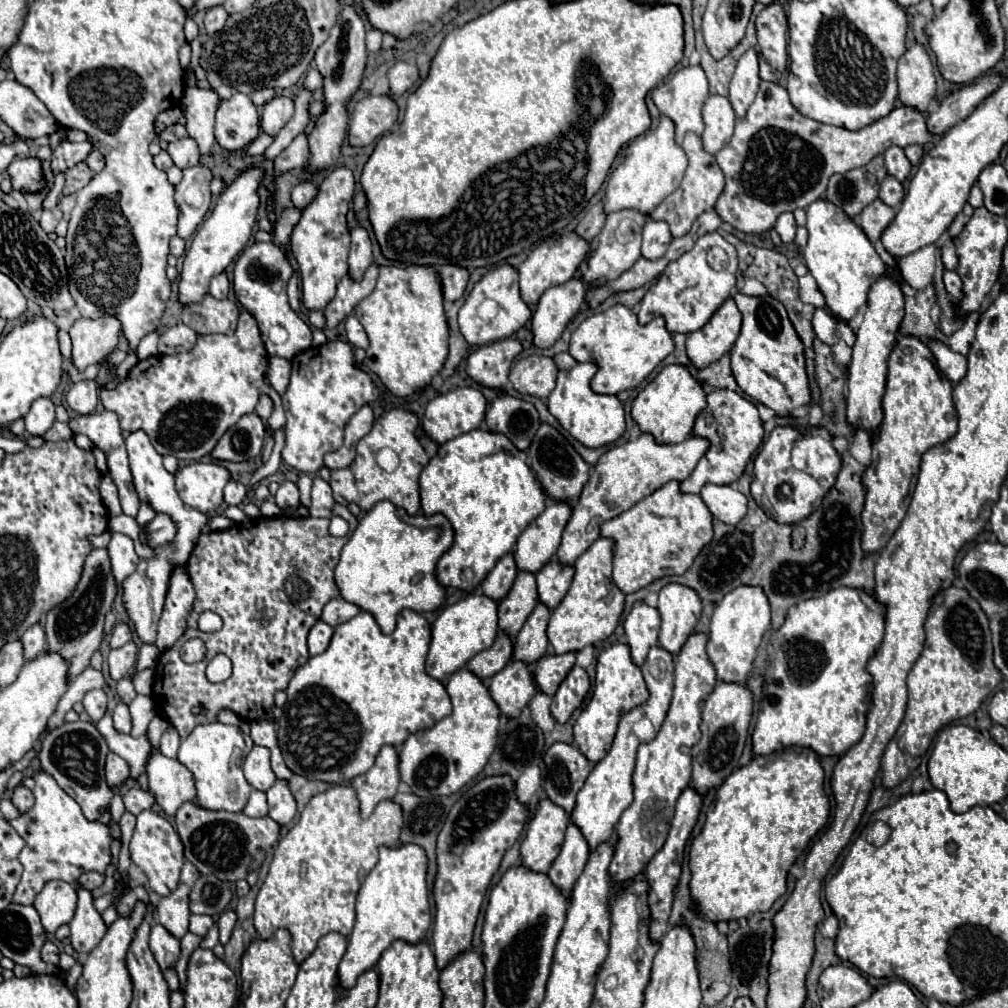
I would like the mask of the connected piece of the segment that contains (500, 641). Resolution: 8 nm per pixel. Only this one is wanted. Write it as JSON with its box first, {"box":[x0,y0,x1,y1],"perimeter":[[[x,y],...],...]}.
{"box":[466,630,514,678],"perimeter":[[[500,630],[494,640],[494,646],[490,646],[490,650],[484,650],[482,654],[476,654],[474,658],[470,658],[470,662],[466,666],[470,668],[470,672],[478,674],[480,678],[490,678],[512,660],[512,654],[514,654],[512,638]]]}

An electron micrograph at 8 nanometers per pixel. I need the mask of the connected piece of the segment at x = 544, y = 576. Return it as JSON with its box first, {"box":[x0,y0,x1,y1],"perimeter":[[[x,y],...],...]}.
{"box":[536,558,574,608],"perimeter":[[[552,558],[542,570],[536,572],[540,602],[544,602],[550,608],[556,608],[566,596],[572,578],[574,578],[574,566],[562,564],[556,558]]]}

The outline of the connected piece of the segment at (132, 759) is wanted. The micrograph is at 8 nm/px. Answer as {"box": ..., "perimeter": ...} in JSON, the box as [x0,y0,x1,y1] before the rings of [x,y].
{"box":[98,714,152,778],"perimeter":[[[106,714],[98,722],[98,730],[104,736],[110,752],[122,756],[130,764],[130,770],[134,772],[134,778],[138,778],[144,772],[144,762],[146,762],[146,758],[150,756],[150,750],[152,750],[148,736],[144,734],[142,738],[132,738],[130,734],[118,732],[112,724],[110,714]]]}

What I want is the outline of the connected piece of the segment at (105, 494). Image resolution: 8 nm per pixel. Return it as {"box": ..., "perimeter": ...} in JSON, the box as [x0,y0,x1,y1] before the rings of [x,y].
{"box":[100,474,122,516],"perimeter":[[[104,474],[104,476],[102,476],[100,496],[102,496],[104,506],[108,508],[108,514],[110,514],[110,516],[122,512],[122,506],[120,506],[120,500],[118,500],[118,488],[116,488],[116,484],[114,484],[114,480],[112,480],[110,474]]]}

